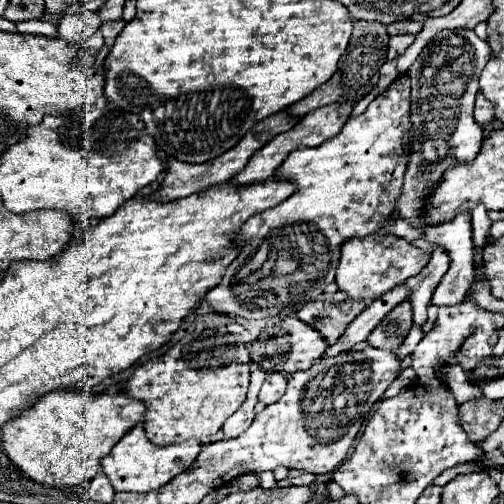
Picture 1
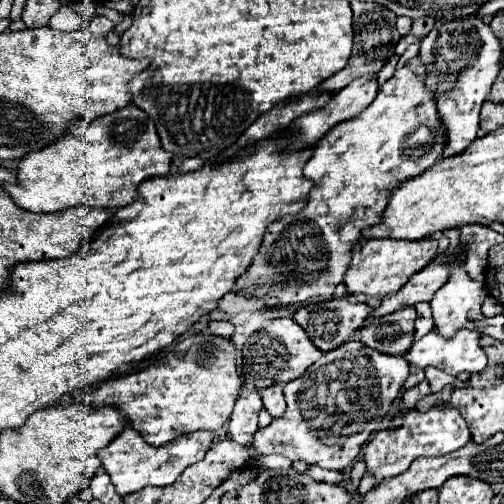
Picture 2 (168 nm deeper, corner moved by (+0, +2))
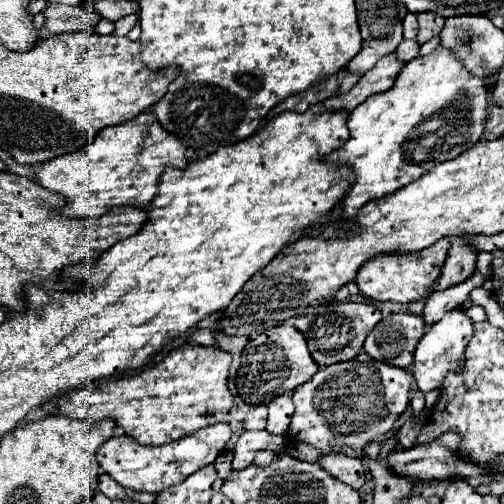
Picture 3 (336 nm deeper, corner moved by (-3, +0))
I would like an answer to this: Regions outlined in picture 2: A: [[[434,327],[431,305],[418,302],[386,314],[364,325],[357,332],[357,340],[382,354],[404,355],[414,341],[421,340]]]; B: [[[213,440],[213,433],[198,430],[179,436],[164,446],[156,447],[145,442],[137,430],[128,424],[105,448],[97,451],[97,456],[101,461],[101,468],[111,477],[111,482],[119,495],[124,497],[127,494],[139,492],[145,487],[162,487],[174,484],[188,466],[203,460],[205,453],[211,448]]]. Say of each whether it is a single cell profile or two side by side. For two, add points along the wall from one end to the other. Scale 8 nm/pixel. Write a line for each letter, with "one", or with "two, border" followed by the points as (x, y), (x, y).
A: two, border (414, 306), (414, 324), (413, 341)
B: one

